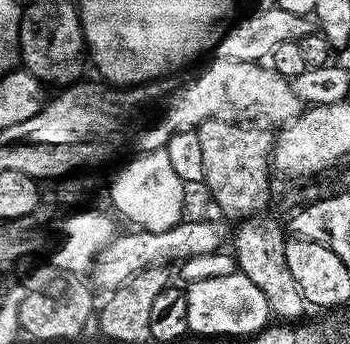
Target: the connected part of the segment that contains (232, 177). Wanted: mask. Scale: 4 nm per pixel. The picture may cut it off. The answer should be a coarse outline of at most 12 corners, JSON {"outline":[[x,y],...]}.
{"outline":[[248,122],[195,128],[202,181],[228,216],[239,272],[268,311],[306,309],[268,216],[274,136]]}

